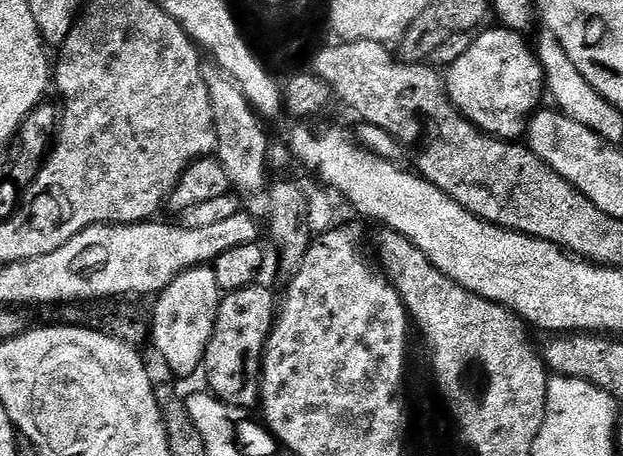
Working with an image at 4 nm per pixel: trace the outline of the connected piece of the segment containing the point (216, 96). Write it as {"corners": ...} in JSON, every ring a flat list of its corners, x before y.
{"corners":[[221,74,216,75,212,75,209,80,213,121,216,124,216,159,227,170,230,181,236,189,239,188,238,191,262,195,269,184,266,172,269,140,262,124,264,121,250,106,249,100,233,80]]}

